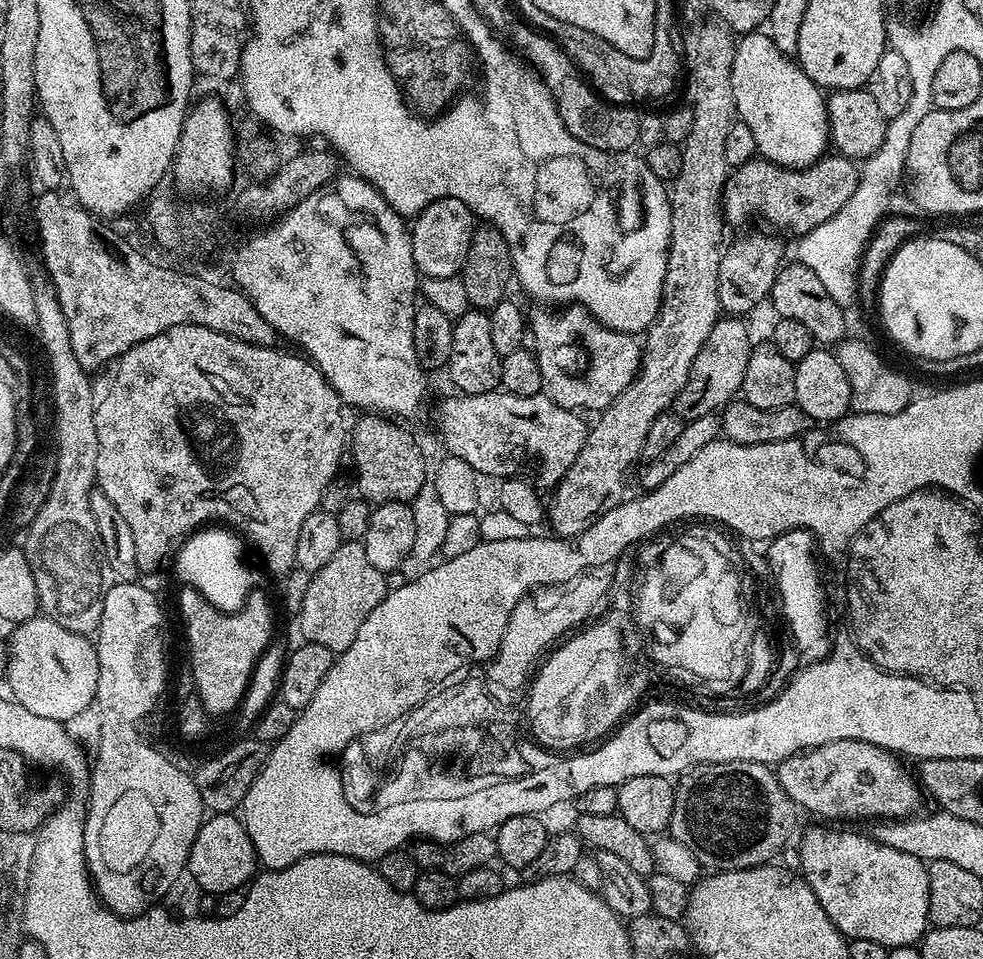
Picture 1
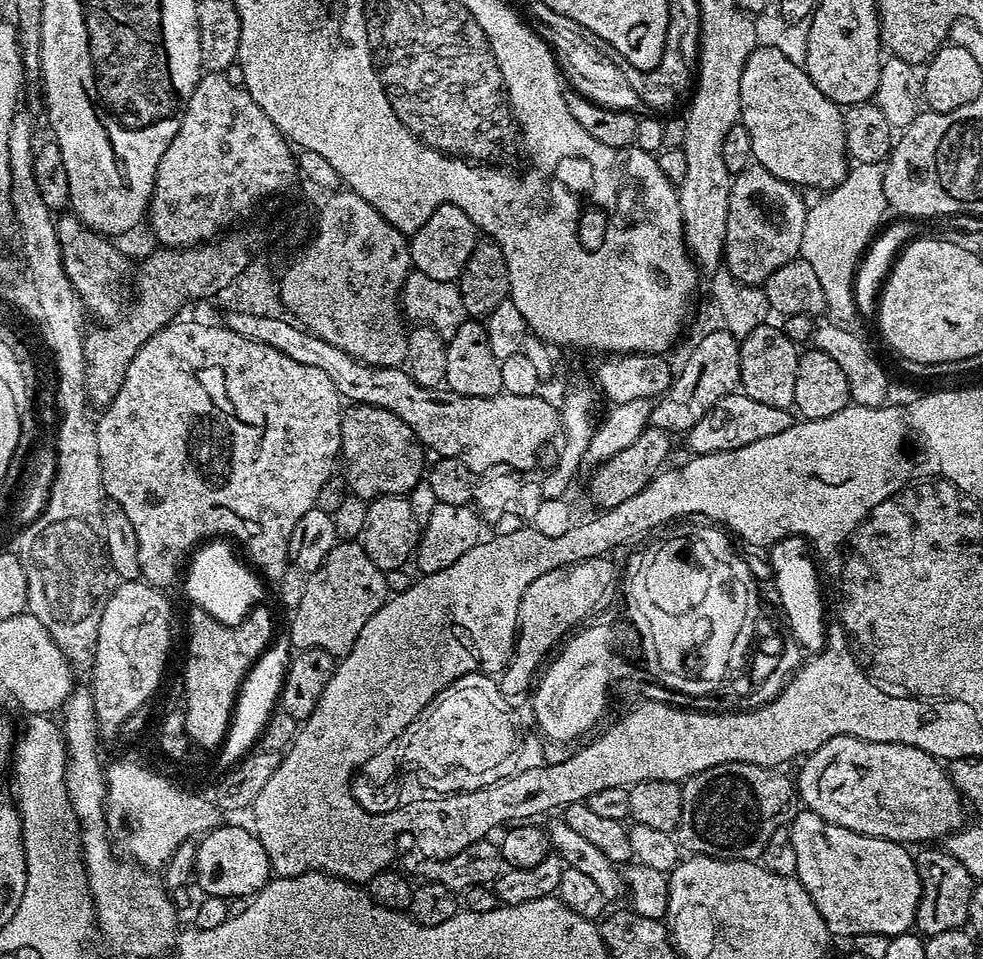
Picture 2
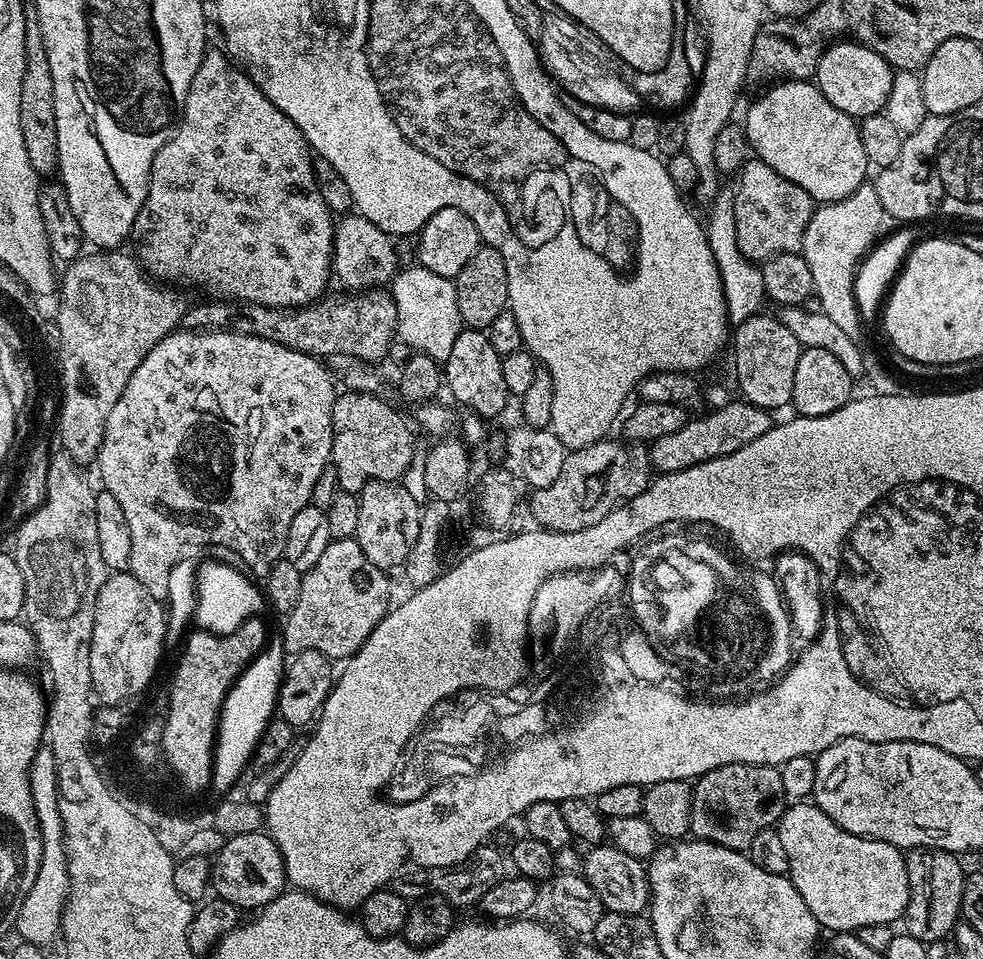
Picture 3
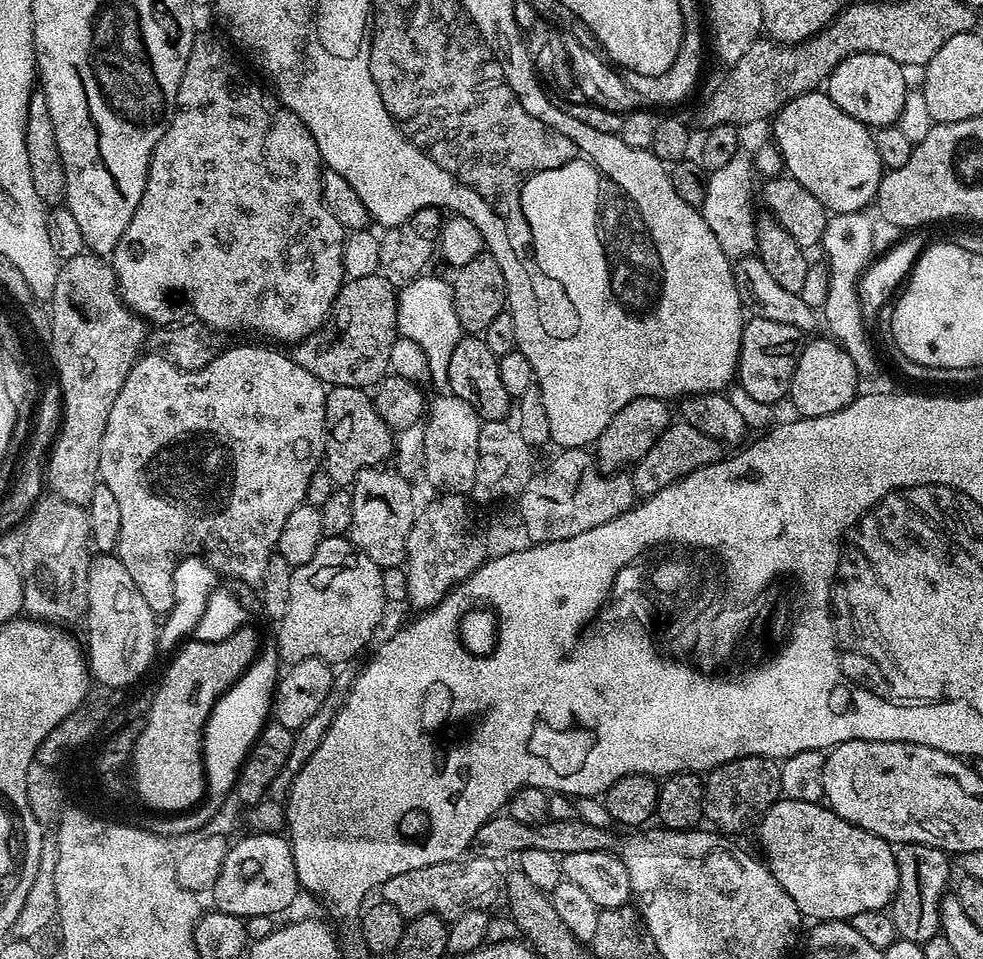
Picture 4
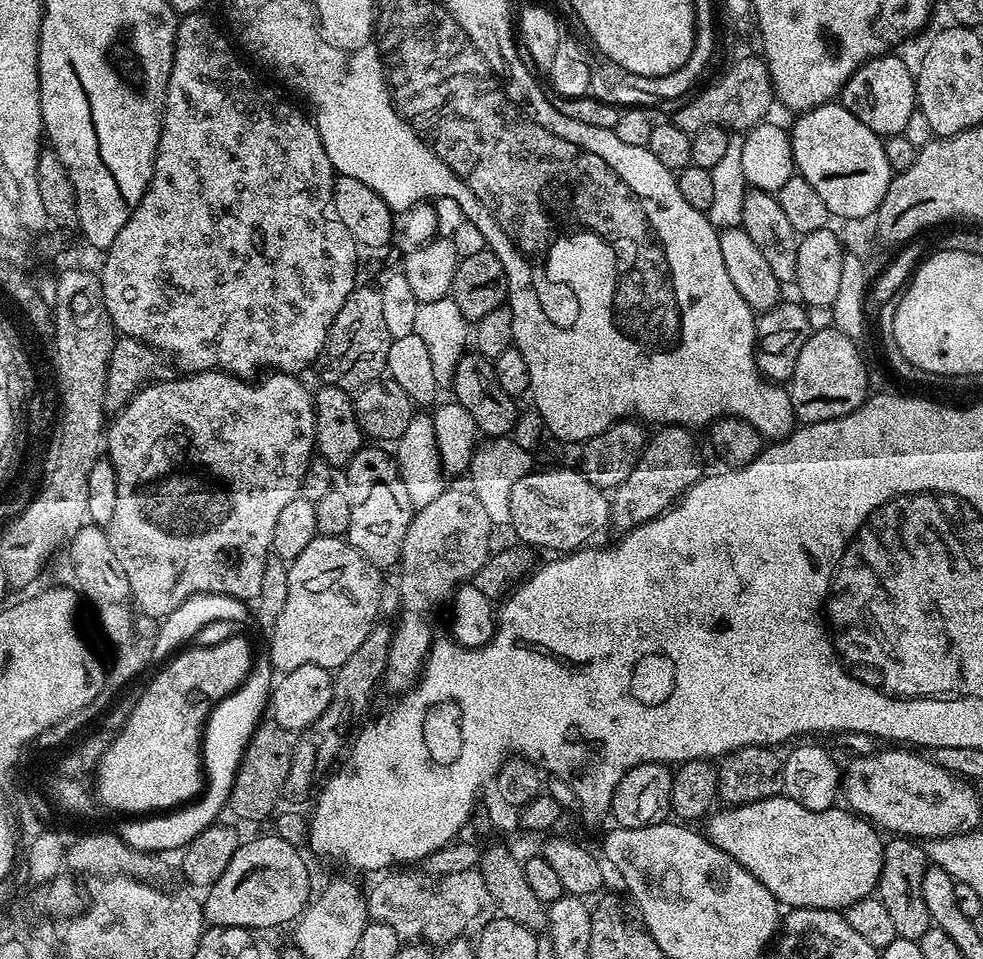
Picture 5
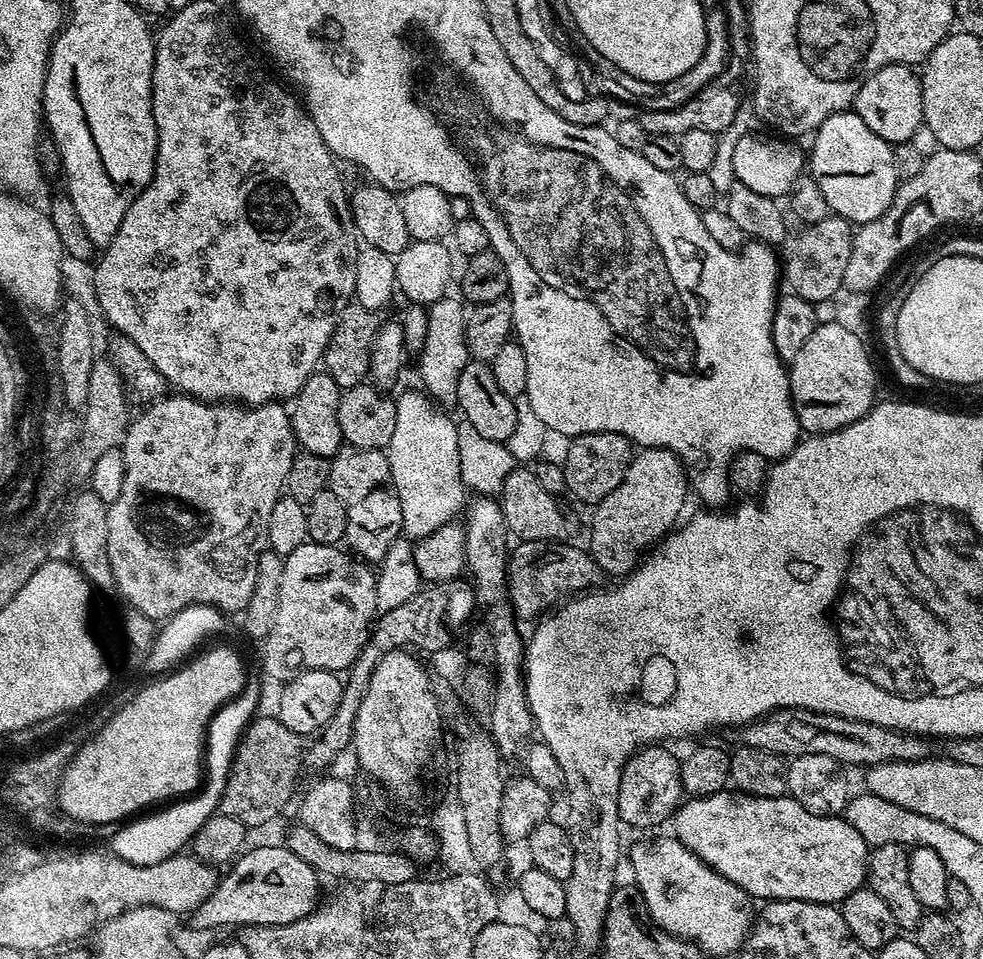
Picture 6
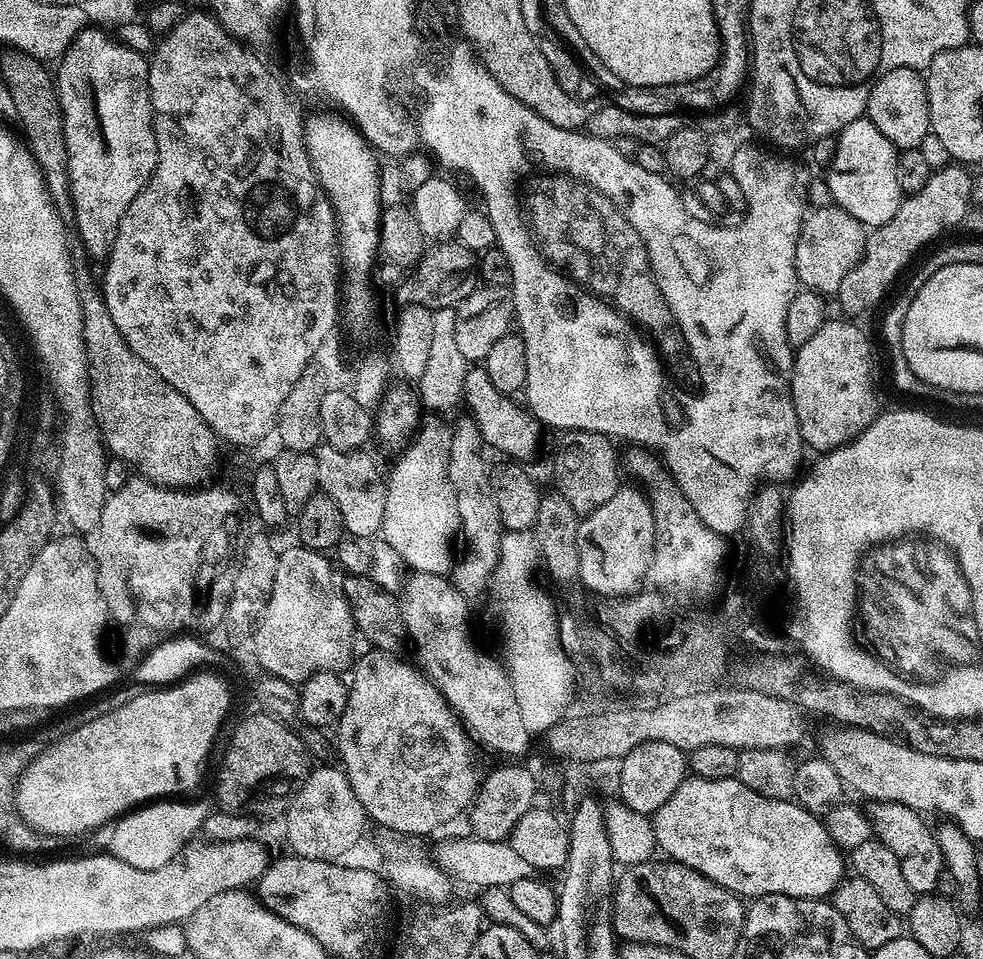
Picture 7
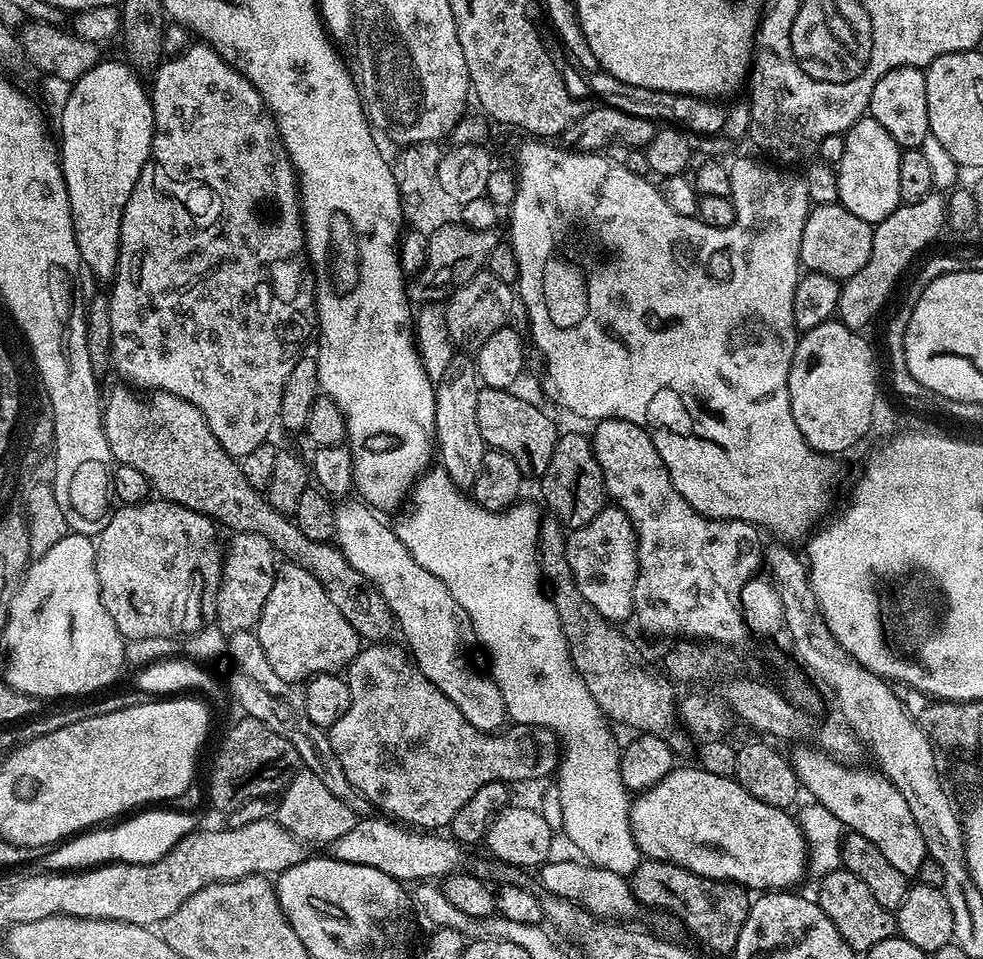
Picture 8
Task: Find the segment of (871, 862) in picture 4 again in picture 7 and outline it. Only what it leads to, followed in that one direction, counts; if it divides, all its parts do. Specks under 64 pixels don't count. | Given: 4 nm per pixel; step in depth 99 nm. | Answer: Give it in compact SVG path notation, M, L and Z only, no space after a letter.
M689 775L650 819L656 847L667 859L685 864L741 898L786 894L803 900L819 900L831 897L846 876L845 853L832 841L827 823L817 813L809 812L791 799L775 800L754 794L750 786L735 778L707 780Z

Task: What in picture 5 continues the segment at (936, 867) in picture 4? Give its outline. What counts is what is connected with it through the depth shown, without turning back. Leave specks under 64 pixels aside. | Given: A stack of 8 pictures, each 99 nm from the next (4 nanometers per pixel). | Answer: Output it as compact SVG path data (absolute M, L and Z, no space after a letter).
M892 838L884 845L882 874L880 881L876 883L876 892L882 906L890 910L894 930L901 940L919 942L922 934L926 934L926 930L933 927L930 914L926 910L926 902L922 899L922 878L926 874L929 863L928 855L915 839Z

